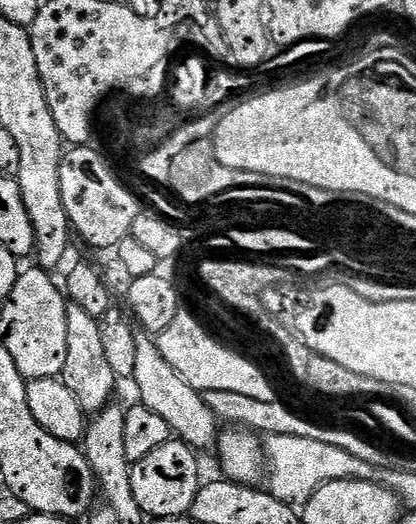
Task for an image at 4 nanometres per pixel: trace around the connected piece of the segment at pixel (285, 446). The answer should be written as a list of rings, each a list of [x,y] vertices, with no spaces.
[[[266,436],[264,440],[266,462],[268,465],[268,491],[280,502],[295,506],[305,505],[328,482],[337,480],[374,480],[375,465],[360,462],[348,450],[340,450],[340,446],[328,446],[328,442],[316,442],[308,438],[292,438],[291,436]]]

